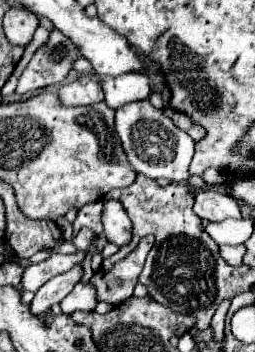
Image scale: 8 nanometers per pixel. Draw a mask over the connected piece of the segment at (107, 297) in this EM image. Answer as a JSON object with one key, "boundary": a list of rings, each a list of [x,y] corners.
{"boundary":[[[148,235],[140,241],[134,253],[130,253],[124,261],[117,262],[110,271],[100,269],[96,272],[90,279],[92,287],[96,289],[96,299],[110,305],[120,305],[122,301],[130,299],[152,245],[154,235]]]}

